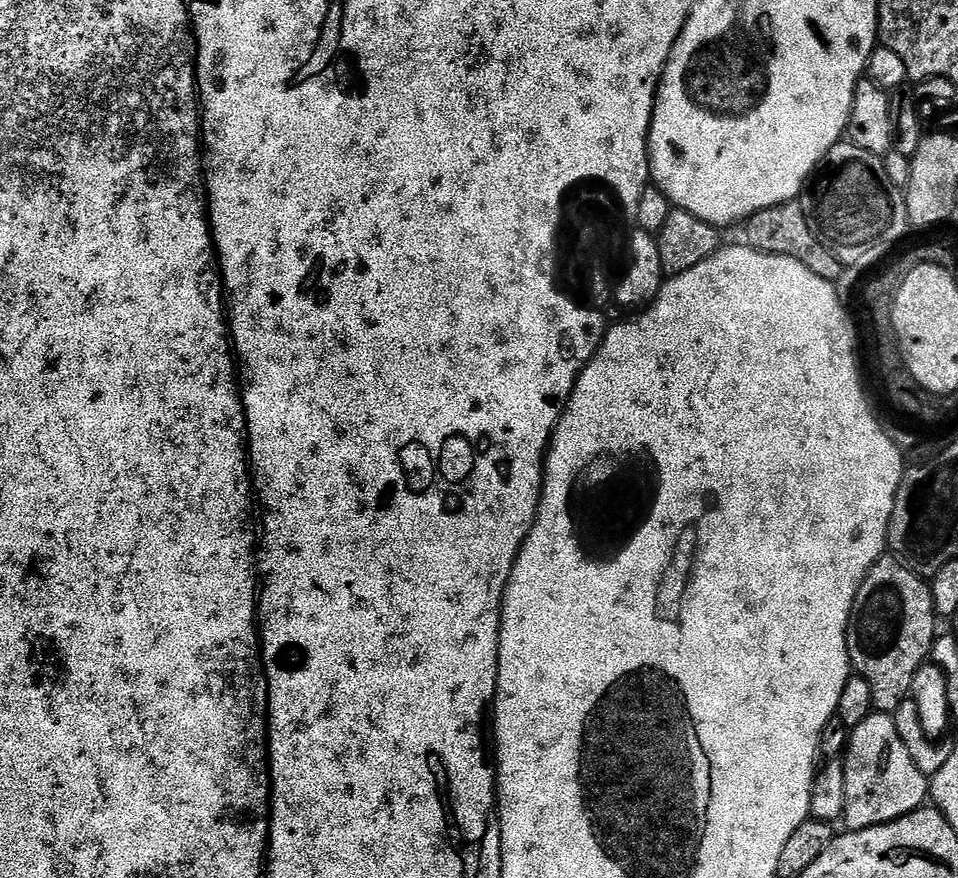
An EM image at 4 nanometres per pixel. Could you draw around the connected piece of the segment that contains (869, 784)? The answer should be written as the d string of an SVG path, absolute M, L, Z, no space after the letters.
M873 711L866 722L851 729L842 759L846 770L846 810L842 824L847 831L889 824L925 807L930 796L929 777L914 766L914 758L910 758L910 750L906 750L891 715Z

